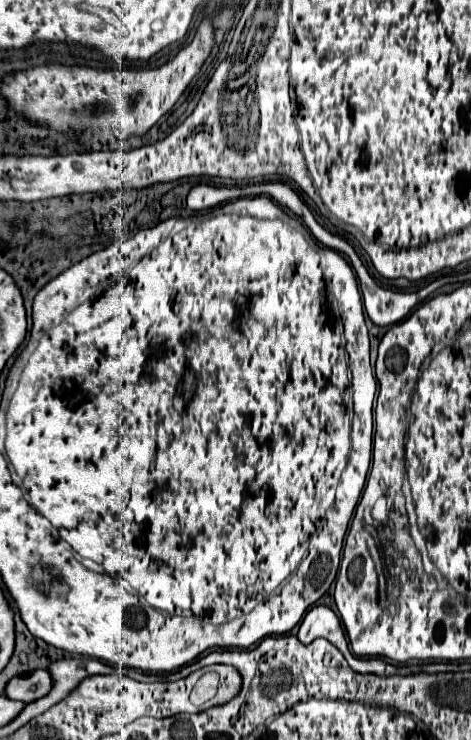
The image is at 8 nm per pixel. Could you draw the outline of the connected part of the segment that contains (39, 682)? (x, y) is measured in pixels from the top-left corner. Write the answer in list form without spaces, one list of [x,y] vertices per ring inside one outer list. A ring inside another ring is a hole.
[[[35,670],[23,676],[15,676],[5,686],[5,696],[19,702],[31,702],[49,692],[49,672],[47,670]]]

